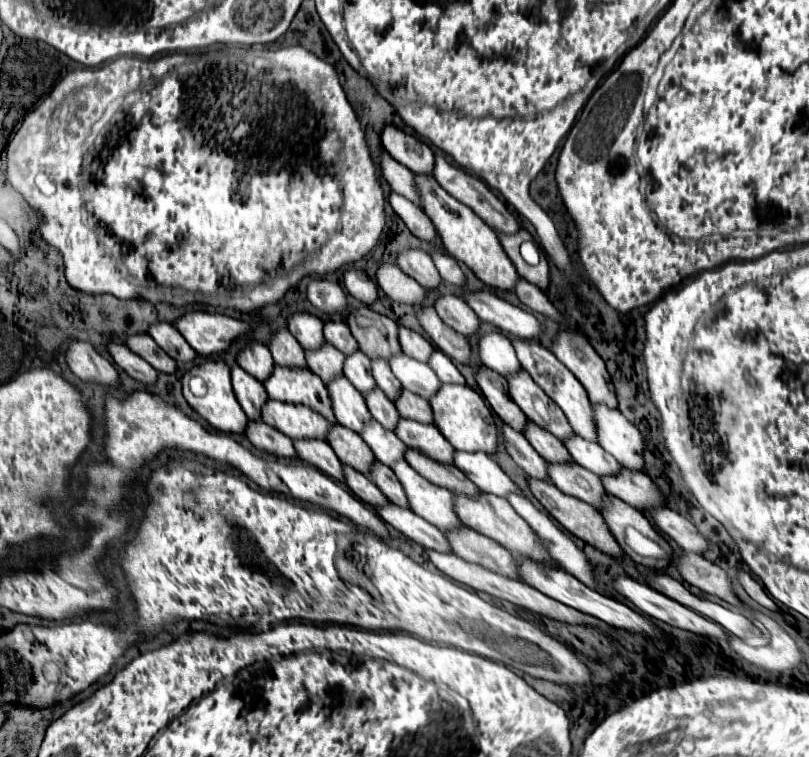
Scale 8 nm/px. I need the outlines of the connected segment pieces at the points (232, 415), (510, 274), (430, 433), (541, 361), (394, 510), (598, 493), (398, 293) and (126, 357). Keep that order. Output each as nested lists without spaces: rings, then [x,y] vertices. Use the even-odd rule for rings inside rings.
[[[206,361],[204,365],[200,365],[200,367],[192,369],[192,371],[188,371],[188,373],[182,377],[182,385],[184,385],[184,397],[186,397],[186,401],[190,403],[190,407],[192,407],[200,417],[204,417],[214,429],[218,429],[218,431],[222,431],[222,433],[244,435],[244,431],[246,431],[246,427],[248,427],[248,417],[246,417],[246,413],[242,411],[240,403],[236,401],[236,395],[234,395],[234,391],[232,391],[232,383],[230,383],[230,369],[226,367],[226,363],[222,363],[222,361]],[[192,375],[198,375],[198,377],[204,379],[204,383],[206,383],[206,387],[208,387],[206,395],[202,395],[202,397],[192,395],[192,391],[188,389],[188,381],[190,381]]]
[[[416,175],[416,183],[418,183],[420,197],[422,197],[422,209],[426,211],[426,215],[432,219],[434,227],[438,229],[446,253],[450,257],[454,257],[456,261],[466,263],[484,285],[488,285],[492,289],[500,289],[500,291],[514,291],[520,275],[516,273],[516,267],[504,253],[504,247],[500,245],[496,231],[492,227],[488,227],[478,215],[474,215],[474,211],[470,207],[462,205],[452,195],[448,195],[436,183],[434,177]]]
[[[400,419],[394,431],[408,447],[424,453],[438,463],[454,463],[454,447],[440,435],[434,425],[424,425],[412,419]]]
[[[512,339],[512,345],[516,349],[516,355],[524,367],[524,371],[528,371],[528,375],[534,379],[534,383],[564,411],[564,415],[568,417],[572,429],[582,437],[588,439],[592,443],[598,443],[598,429],[596,429],[596,419],[594,419],[594,407],[588,399],[586,389],[582,387],[582,383],[566,369],[566,365],[562,365],[546,347],[542,347],[540,343],[534,341],[522,341],[522,339]]]
[[[392,503],[382,509],[376,509],[376,511],[388,525],[392,525],[396,531],[404,533],[408,539],[422,545],[424,549],[452,553],[446,535],[438,527],[434,527],[428,521],[424,521],[422,517],[418,517],[414,511],[392,505]]]
[[[548,463],[548,473],[552,483],[566,495],[572,495],[592,507],[604,507],[604,499],[608,491],[604,489],[600,477],[592,475],[588,469],[578,463],[564,463],[564,467]]]
[[[380,265],[376,281],[382,287],[382,291],[396,303],[420,307],[426,299],[426,289],[420,287],[408,275],[404,275],[404,271],[400,271],[398,265]]]
[[[110,343],[110,355],[114,357],[114,361],[136,381],[144,383],[144,385],[154,385],[158,379],[158,373],[154,367],[150,367],[142,357],[138,357],[136,353],[132,353],[126,345],[116,345]]]

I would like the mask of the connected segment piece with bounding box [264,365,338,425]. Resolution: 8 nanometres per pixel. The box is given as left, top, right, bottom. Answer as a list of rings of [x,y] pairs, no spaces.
[[[276,365],[272,377],[264,383],[270,399],[278,399],[282,403],[306,405],[328,419],[330,425],[336,425],[336,417],[332,411],[332,401],[326,385],[318,375],[308,369],[286,369]]]

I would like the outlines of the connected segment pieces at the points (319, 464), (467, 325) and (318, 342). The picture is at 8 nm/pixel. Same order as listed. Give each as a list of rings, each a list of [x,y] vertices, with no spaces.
[[[302,439],[302,441],[294,441],[294,447],[300,455],[302,461],[306,461],[308,465],[320,469],[324,475],[332,477],[334,481],[344,483],[344,469],[340,459],[336,457],[334,449],[326,443],[326,441],[312,441],[312,439]]]
[[[442,295],[442,297],[438,297],[434,307],[436,307],[436,313],[440,315],[440,319],[444,319],[444,323],[448,327],[452,327],[454,331],[458,331],[466,337],[472,337],[478,333],[480,319],[460,297]]]
[[[310,313],[292,315],[288,319],[288,329],[298,339],[298,343],[308,351],[320,349],[326,343],[324,333],[322,333],[322,321]]]

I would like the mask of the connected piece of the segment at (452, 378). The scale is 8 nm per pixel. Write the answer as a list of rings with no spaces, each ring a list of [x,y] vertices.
[[[440,349],[434,351],[430,363],[428,363],[434,373],[440,377],[442,383],[458,383],[458,385],[466,385],[466,379],[462,377],[462,373],[456,369],[456,365],[452,363],[452,359],[448,359]]]

